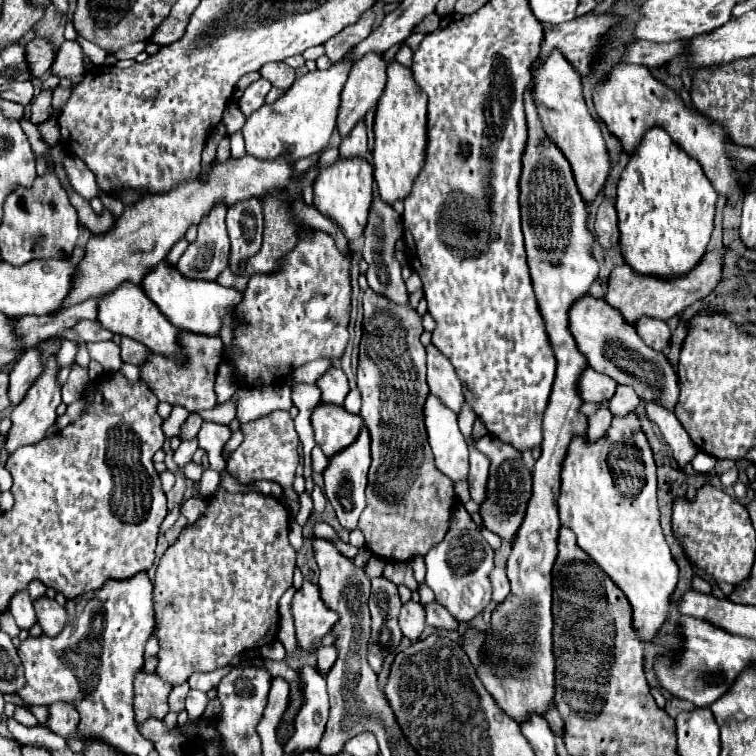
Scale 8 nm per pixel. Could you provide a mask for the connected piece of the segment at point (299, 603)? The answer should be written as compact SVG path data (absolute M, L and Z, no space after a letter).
M307 580L293 596L291 614L295 620L297 642L301 650L315 650L315 640L329 634L331 626L339 618L335 612L323 606L317 584L307 582Z

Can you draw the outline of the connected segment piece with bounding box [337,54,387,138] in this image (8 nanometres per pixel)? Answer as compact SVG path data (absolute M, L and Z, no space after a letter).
M367 54L367 58L355 62L341 92L337 116L337 130L341 138L349 136L349 130L363 120L373 106L377 106L387 82L385 68L387 64L379 54Z

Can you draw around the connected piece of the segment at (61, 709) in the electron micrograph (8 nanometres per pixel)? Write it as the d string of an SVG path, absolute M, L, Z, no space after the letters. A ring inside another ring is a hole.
M57 702L49 706L49 720L47 720L47 728L55 730L55 734L69 738L75 736L75 726L79 722L79 714L71 704L65 702Z

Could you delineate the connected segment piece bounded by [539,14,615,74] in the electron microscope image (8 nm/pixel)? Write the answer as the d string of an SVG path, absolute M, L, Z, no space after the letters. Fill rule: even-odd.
M585 14L579 16L571 22L555 26L551 32L545 34L541 42L541 58L547 58L547 52L553 48L561 50L565 58L571 60L573 68L579 74L589 72L589 64L595 58L597 44L601 42L601 36L611 28L615 20L609 16L595 16L595 14Z

